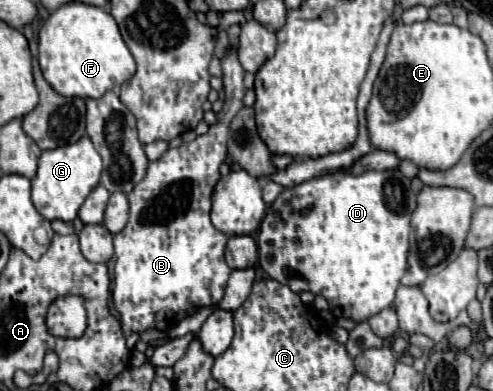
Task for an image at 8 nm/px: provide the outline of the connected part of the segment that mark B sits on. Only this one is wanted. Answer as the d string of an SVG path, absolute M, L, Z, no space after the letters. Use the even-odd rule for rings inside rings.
M235 48L229 50L223 66L225 100L217 122L209 132L179 148L169 148L159 160L149 162L147 174L131 190L129 222L115 234L115 280L113 304L125 334L145 332L149 328L173 328L199 308L219 304L231 268L225 262L227 236L221 234L209 218L211 194L217 184L219 166L227 158L227 136L233 116L243 108L243 74Z

